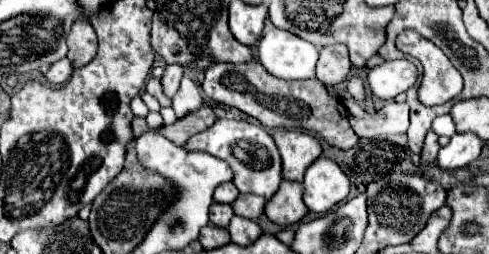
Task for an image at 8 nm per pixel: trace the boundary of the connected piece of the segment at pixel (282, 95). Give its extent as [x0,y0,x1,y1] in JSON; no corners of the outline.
[202,60,358,150]

